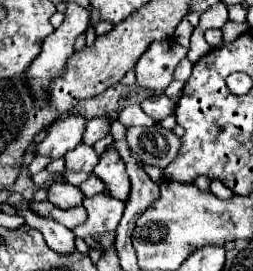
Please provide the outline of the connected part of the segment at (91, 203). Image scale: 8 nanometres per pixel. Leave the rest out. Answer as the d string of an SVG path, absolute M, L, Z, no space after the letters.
M98 194L92 198L84 198L82 204L88 210L88 220L74 228L74 234L78 238L86 240L90 236L100 236L104 232L116 232L124 212L124 202L106 194Z

